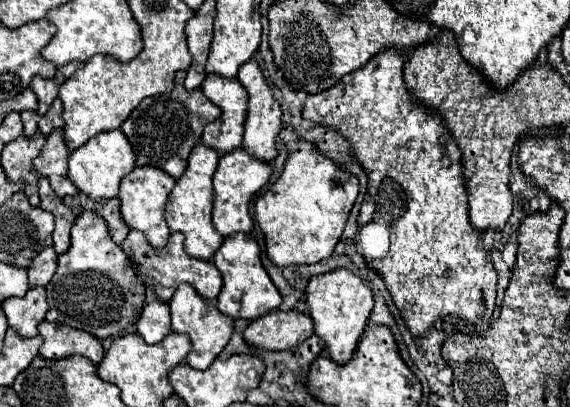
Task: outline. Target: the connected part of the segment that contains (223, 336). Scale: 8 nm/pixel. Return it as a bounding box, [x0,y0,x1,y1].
[169,284,233,370]

